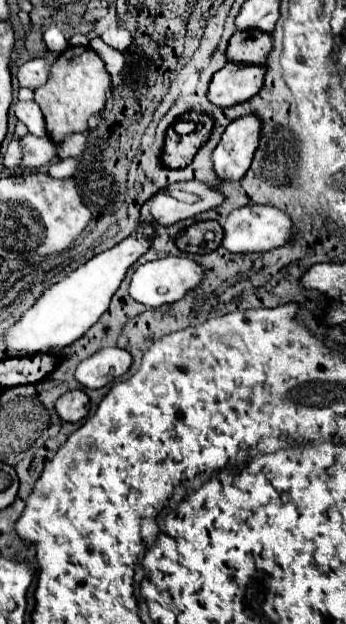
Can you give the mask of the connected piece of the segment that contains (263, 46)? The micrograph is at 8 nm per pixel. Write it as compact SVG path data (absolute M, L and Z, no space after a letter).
M242 30L230 38L228 60L244 62L244 64L264 64L268 54L272 52L272 36L262 30Z

